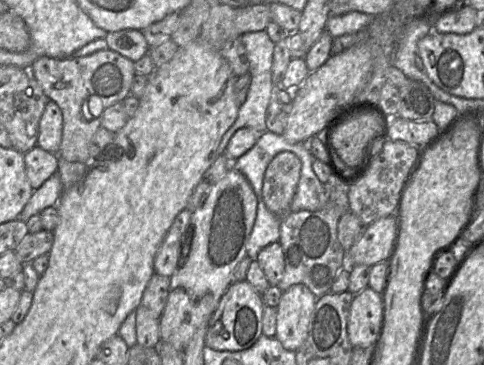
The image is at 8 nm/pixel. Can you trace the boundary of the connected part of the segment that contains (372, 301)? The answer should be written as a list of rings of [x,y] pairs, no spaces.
[[[370,287],[353,295],[347,326],[349,340],[354,348],[371,349],[380,325],[379,295]]]

